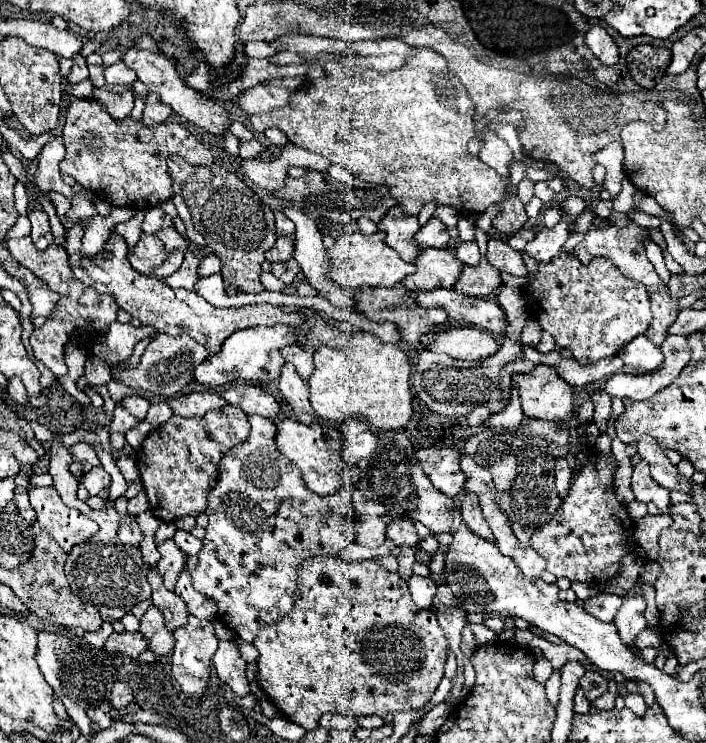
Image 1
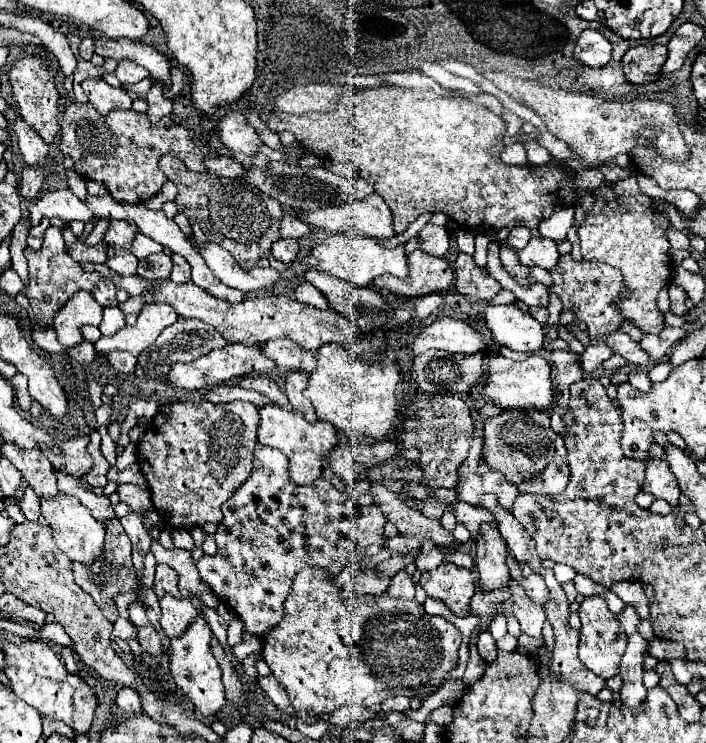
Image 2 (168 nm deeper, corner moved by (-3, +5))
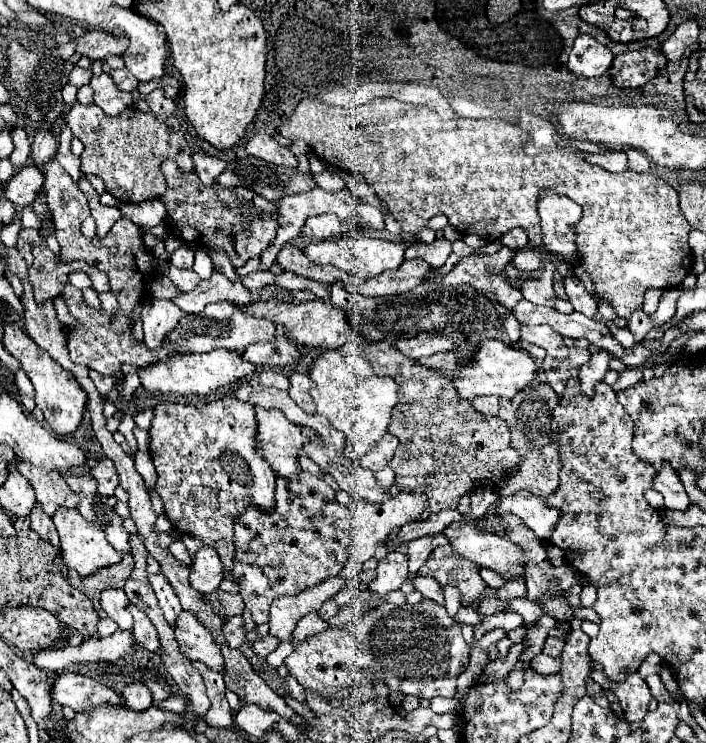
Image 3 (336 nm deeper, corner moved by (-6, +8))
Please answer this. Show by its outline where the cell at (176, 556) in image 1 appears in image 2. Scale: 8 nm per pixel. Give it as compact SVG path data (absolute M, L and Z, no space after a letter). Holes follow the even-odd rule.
M157 564L157 574L155 574L155 594L161 598L165 594L173 594L181 598L181 592L177 588L179 574L167 566L167 564Z

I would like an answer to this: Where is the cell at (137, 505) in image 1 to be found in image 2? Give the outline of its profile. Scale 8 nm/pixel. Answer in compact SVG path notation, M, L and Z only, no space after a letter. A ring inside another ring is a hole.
M121 484L117 488L117 494L121 498L121 502L129 504L133 512L149 512L153 510L153 502L149 496L149 488L147 486L137 486L137 484Z

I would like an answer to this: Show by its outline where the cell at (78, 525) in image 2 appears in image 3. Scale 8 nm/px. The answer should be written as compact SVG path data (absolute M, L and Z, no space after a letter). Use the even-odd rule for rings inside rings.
M58 509L58 513L54 515L54 525L58 529L60 541L62 541L62 557L66 561L66 565L74 571L78 571L80 577L88 577L94 571L102 569L102 567L110 567L120 563L120 555L114 551L114 547L106 541L106 533L94 525L88 523L78 509Z

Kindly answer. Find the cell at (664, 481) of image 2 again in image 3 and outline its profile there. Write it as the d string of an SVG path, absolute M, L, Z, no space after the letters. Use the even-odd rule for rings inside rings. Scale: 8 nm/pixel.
M662 465L652 487L664 495L668 509L686 511L690 507L690 499L684 491L684 485L678 479L678 473L674 473L674 469L670 469L670 465Z

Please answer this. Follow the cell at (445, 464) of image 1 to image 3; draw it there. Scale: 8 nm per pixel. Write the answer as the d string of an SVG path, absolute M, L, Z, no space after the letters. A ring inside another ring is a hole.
M516 493L514 497L502 497L502 505L498 507L498 513L500 515L506 515L506 513L516 515L528 529L532 529L544 541L552 535L552 531L554 531L558 519L560 519L560 511L558 509L554 509L544 497L536 497L532 493Z

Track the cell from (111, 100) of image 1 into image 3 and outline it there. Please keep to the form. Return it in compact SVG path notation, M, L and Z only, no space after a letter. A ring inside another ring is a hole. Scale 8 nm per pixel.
M102 73L100 77L92 77L90 87L94 89L94 103L106 113L106 115L120 115L124 109L132 107L132 95L120 91L112 77Z

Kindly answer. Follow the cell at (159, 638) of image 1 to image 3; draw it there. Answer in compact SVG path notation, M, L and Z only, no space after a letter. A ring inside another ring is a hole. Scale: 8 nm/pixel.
M128 605L128 611L132 613L134 617L134 627L132 627L132 635L134 639L146 647L148 651L158 651L160 649L160 641L158 641L158 635L156 635L156 629L152 625L152 621L148 619L148 615L144 611L140 611L136 605Z

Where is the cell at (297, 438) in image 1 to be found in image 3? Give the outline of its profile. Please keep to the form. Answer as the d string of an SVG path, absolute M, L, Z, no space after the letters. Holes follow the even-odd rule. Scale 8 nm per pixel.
M256 407L256 437L258 455L266 457L278 477L288 479L298 473L298 451L316 433L308 427L290 423L282 411Z

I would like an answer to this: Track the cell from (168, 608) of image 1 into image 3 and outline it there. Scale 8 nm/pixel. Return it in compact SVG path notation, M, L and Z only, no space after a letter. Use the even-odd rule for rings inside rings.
M182 611L176 621L174 633L180 649L186 653L188 659L202 661L210 669L224 669L224 657L220 653L220 647L210 637L210 631L198 623L194 613Z

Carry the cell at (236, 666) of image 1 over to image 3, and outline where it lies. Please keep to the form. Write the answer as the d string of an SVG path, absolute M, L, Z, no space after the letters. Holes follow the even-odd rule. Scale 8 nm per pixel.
M300 471L290 479L276 478L276 507L274 513L262 513L256 507L248 507L242 515L242 521L234 525L236 533L236 557L232 567L232 581L240 583L240 595L246 603L246 609L252 613L256 625L268 623L268 609L272 601L280 595L296 595L318 581L326 581L344 567L348 557L352 515L348 507L340 505L334 499L334 491L316 475Z

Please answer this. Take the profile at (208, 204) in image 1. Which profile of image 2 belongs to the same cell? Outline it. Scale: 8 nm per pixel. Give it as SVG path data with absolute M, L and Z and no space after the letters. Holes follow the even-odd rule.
M165 154L159 168L179 188L175 204L187 218L195 218L209 242L223 246L237 264L249 272L261 258L271 256L271 244L279 238L279 224L283 218L281 204L259 192L253 184L241 178L223 178L211 172L191 172L177 156Z

